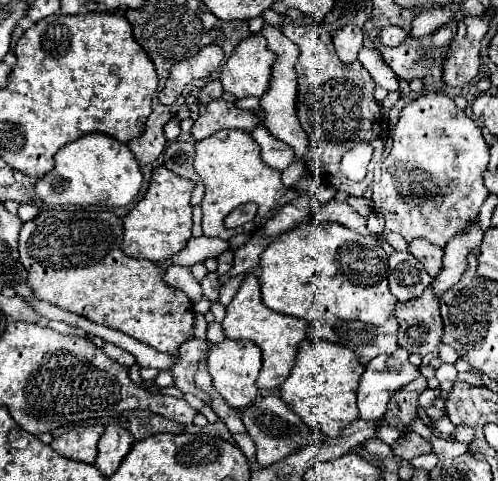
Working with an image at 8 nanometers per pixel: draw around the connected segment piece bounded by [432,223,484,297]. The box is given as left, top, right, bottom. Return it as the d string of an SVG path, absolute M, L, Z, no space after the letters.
M474 223L462 237L454 237L446 249L444 249L444 259L442 259L442 271L434 277L432 281L432 291L436 297L442 297L448 289L452 289L458 281L460 275L466 271L466 255L476 253L482 241L482 229L478 223Z

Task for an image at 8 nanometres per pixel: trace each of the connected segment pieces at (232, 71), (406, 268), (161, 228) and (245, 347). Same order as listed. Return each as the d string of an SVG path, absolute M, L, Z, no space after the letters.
M260 33L250 35L236 45L220 73L224 91L236 99L262 97L268 91L274 61L276 57L266 49L266 39Z
M394 251L388 257L388 283L392 295L402 303L424 293L432 277L422 263L408 251Z
M158 167L152 171L146 195L124 217L122 249L128 253L128 257L150 259L158 263L170 259L186 245L192 229L192 205L190 205L192 191L194 191L194 181L176 175L166 167Z
M224 339L222 343L216 343L210 347L206 365L208 365L208 373L212 377L214 389L226 399L226 403L230 407L234 407L234 409L246 407L256 399L256 395L258 395L256 377L260 373L260 365L262 365L262 353L256 343Z

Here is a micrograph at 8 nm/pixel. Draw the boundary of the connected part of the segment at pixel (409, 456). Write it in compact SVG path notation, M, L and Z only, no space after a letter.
M410 433L406 439L402 439L400 443L392 445L392 453L394 455L398 453L402 459L412 461L418 455L432 453L432 443L428 439L424 439L424 437L420 437L418 433Z

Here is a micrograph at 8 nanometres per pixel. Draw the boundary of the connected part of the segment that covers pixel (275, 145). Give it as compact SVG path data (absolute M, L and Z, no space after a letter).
M258 125L256 129L252 129L250 135L260 145L260 149L262 149L262 161L266 165L282 171L282 169L286 169L294 161L292 149L286 143L278 141L276 137L272 137L272 133L264 125Z

